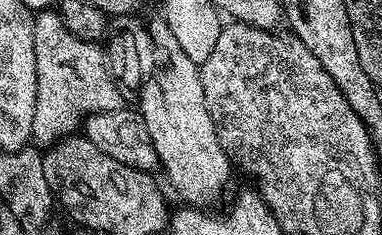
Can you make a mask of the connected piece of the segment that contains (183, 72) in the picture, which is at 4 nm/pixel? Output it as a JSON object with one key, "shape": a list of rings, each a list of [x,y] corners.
{"shape":[[[166,17],[152,20],[149,38],[158,49],[160,46],[163,50],[173,50],[167,54],[167,67],[156,78],[148,77],[144,81],[137,109],[143,115],[149,140],[153,140],[159,163],[167,172],[172,188],[187,201],[184,203],[188,207],[214,207],[231,178],[233,163],[221,148],[209,108],[205,108],[205,88],[201,88],[199,66],[189,60],[186,49],[180,48],[180,39],[167,25]]]}

